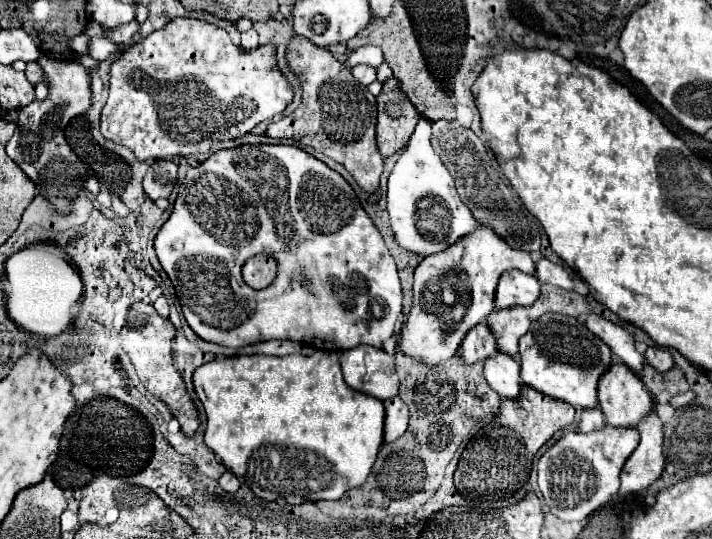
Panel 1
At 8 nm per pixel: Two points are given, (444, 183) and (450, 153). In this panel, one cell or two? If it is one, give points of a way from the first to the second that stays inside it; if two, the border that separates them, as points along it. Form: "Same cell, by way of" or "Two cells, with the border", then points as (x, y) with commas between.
Two cells, with the border (430, 136), (430, 144), (432, 144), (438, 156), (443, 160), (448, 172), (454, 177), (458, 196), (470, 209), (471, 213)

